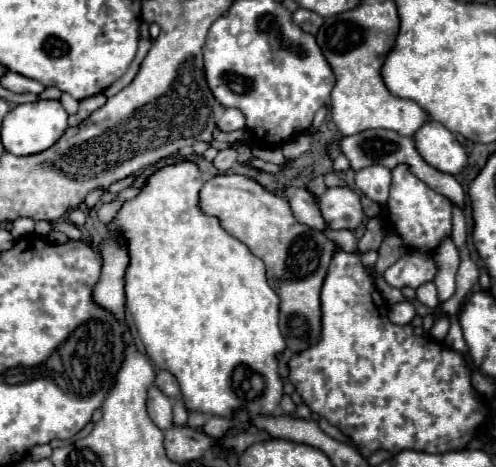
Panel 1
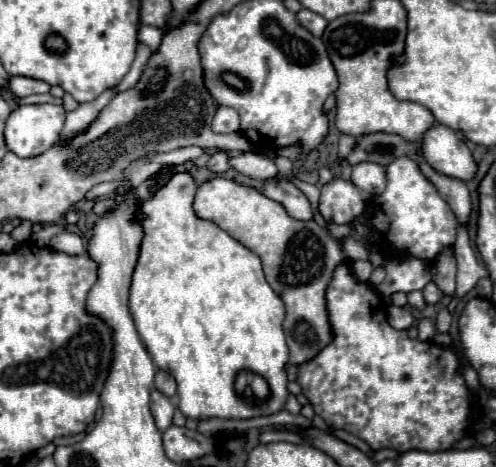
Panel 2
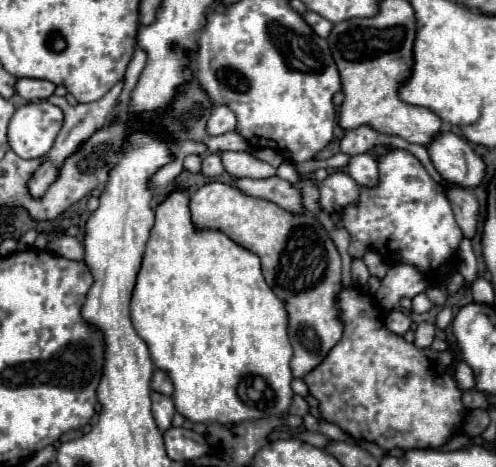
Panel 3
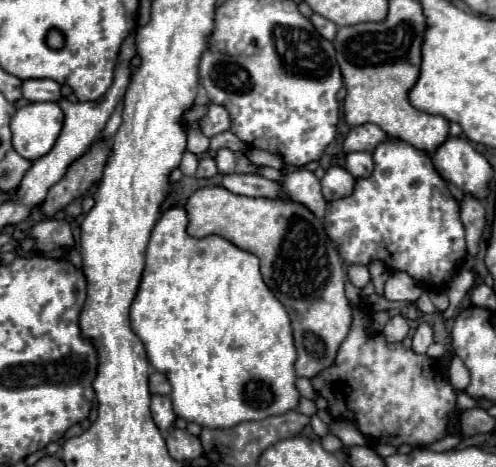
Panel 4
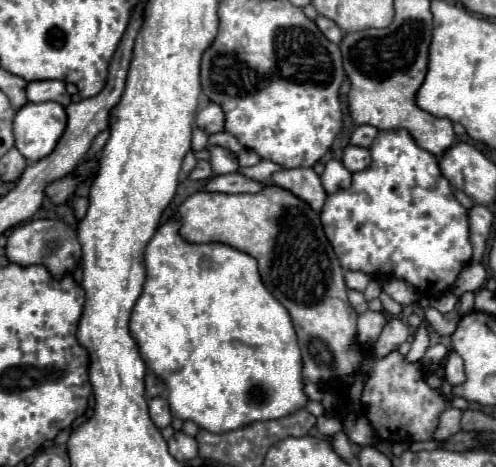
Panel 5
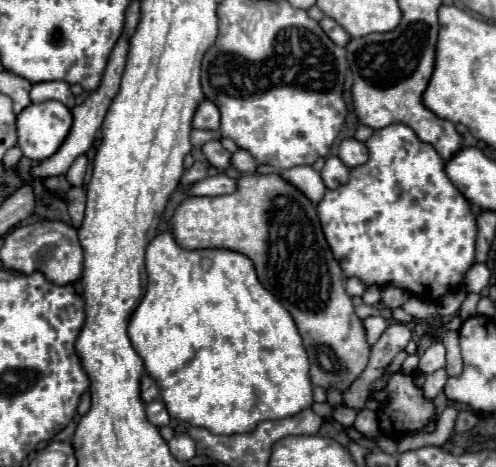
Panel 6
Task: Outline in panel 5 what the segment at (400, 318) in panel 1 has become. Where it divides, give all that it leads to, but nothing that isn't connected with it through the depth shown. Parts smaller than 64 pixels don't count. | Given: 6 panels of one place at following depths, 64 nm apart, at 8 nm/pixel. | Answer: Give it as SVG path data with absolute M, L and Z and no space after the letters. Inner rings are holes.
M392 318L392 320L384 326L380 338L376 340L376 344L374 344L374 348L372 348L372 354L374 354L376 358L388 356L388 352L398 350L400 344L408 340L408 336L410 336L408 324L402 322L400 318Z

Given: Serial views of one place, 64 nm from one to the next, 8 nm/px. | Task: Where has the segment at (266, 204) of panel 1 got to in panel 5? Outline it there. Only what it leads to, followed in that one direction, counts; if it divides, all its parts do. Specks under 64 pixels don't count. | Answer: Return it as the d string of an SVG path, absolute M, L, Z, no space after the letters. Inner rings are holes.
M264 184L256 194L210 194L196 192L180 208L180 236L192 244L220 242L258 260L264 286L290 312L302 358L304 376L322 384L354 374L364 360L358 342L358 314L348 302L344 272L324 236L318 214L302 198L276 184Z

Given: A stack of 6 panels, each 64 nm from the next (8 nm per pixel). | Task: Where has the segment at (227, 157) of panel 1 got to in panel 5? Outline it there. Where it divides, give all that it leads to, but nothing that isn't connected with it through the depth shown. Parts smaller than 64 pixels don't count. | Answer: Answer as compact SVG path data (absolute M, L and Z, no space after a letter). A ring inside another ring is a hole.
M198 160L198 164L196 164L196 168L190 172L190 180L208 180L212 176L212 168L210 168L210 164L206 162L206 160Z

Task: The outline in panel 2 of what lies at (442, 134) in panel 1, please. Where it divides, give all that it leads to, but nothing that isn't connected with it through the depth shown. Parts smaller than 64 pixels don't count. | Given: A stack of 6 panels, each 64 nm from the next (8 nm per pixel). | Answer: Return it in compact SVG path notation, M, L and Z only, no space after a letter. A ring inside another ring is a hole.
M436 124L432 126L422 142L426 162L440 174L456 180L472 180L476 176L478 164L472 158L470 148L460 140L454 130Z

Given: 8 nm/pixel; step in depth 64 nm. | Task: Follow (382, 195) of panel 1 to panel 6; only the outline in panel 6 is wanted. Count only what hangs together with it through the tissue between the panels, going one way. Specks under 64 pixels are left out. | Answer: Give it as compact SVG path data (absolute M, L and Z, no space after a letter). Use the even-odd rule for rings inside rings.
M346 138L338 146L338 156L348 168L354 168L368 160L368 150L366 150L364 142L360 142L356 138Z

